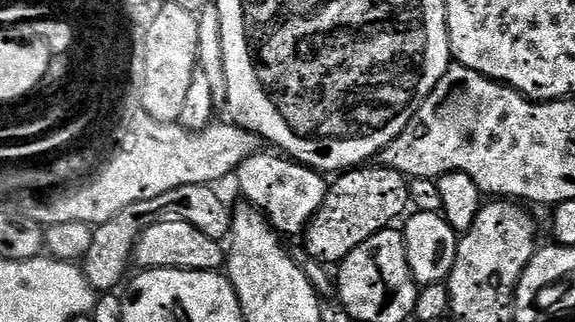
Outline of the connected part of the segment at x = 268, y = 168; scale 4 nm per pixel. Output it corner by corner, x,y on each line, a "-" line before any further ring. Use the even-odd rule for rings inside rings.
262,152
243,160
235,175
235,181
245,197
242,199
256,210
260,210
278,235
304,235
305,227
315,216
315,212
319,212
327,196
329,182
322,171
302,166
288,156
273,154

